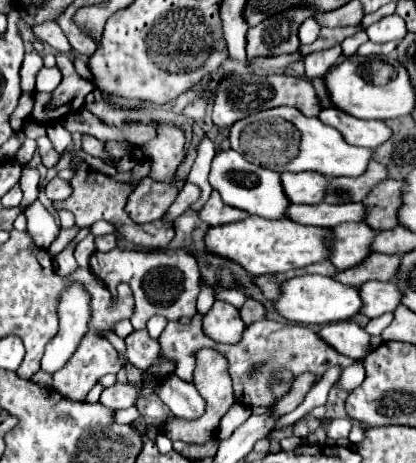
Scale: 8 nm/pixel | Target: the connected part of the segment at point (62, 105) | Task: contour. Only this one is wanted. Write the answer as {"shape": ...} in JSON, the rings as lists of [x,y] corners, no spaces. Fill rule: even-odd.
{"shape":[[[57,54],[55,58],[57,58],[57,66],[63,72],[63,82],[51,94],[43,94],[43,92],[33,94],[35,106],[29,114],[29,120],[35,124],[49,124],[75,112],[75,102],[77,108],[83,108],[85,96],[93,90],[93,84],[83,80],[75,72],[75,66],[67,54]]]}

